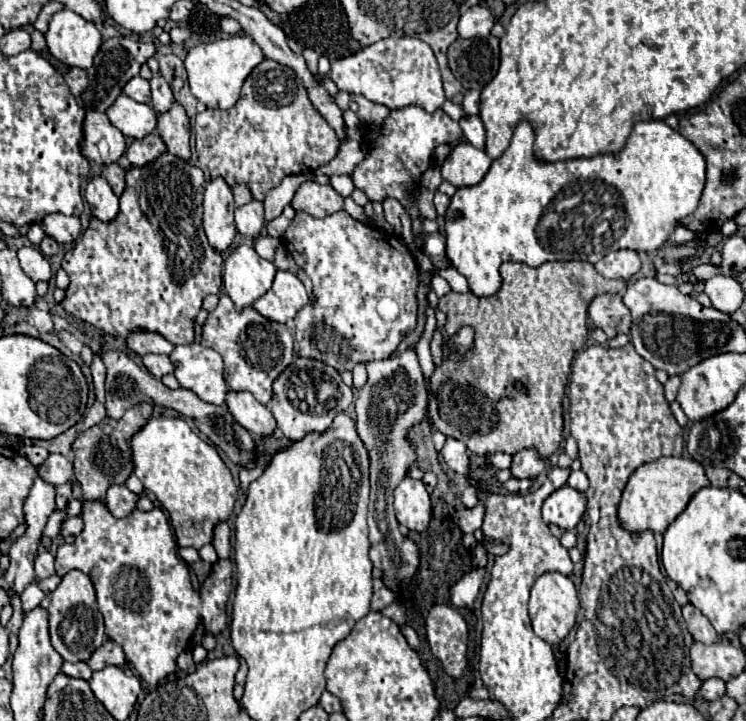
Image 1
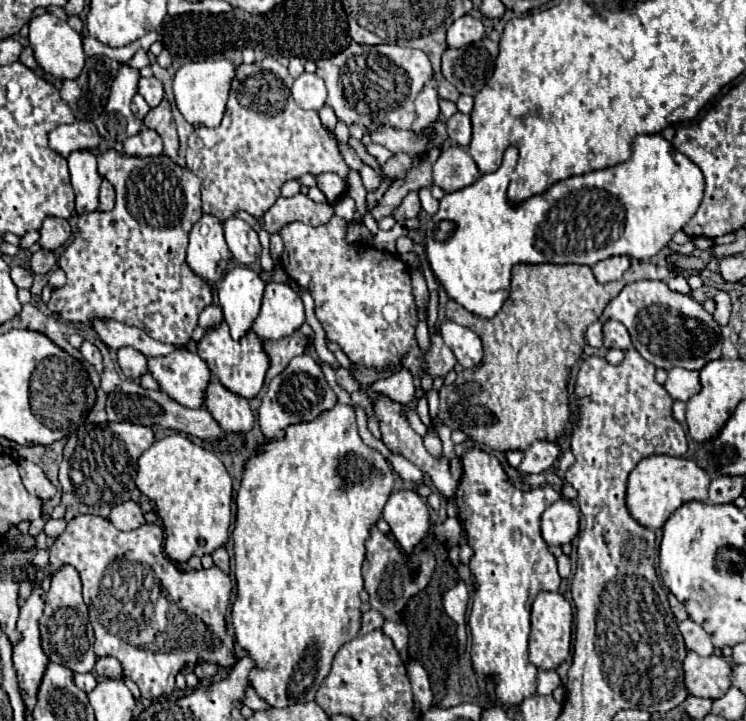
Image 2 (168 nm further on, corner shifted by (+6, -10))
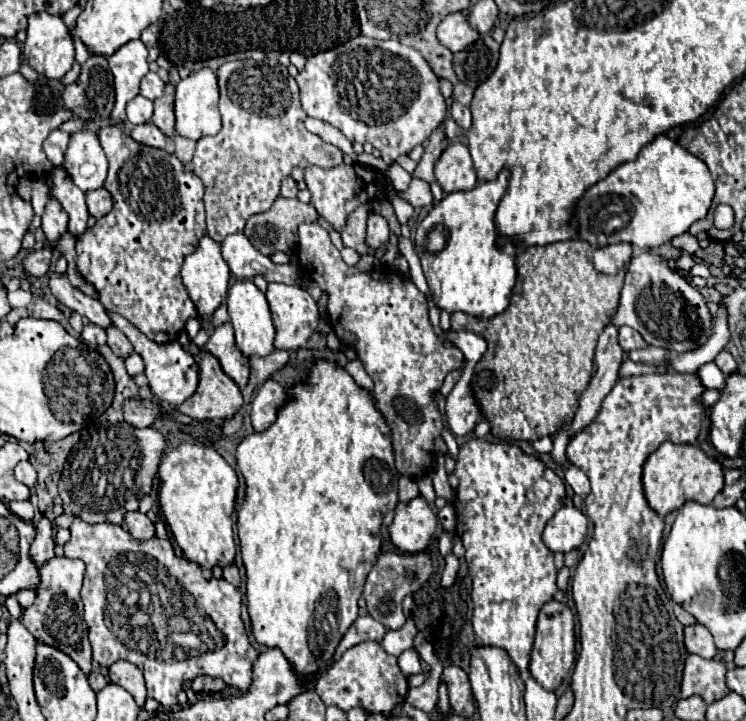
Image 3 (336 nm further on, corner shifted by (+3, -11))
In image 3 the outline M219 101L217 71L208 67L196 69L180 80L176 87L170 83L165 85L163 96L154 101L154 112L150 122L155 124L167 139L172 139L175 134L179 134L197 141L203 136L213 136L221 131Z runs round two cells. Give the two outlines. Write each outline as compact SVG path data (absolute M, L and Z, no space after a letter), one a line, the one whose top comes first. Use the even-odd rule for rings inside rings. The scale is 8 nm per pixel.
M203 67L193 70L189 76L180 80L174 96L175 130L190 140L197 141L203 136L213 136L222 128L222 118L219 112L220 91L217 71Z
M168 83L165 85L163 96L154 101L154 112L150 121L165 134L167 139L172 139L176 134L174 114L175 91L176 87L172 86L172 84Z

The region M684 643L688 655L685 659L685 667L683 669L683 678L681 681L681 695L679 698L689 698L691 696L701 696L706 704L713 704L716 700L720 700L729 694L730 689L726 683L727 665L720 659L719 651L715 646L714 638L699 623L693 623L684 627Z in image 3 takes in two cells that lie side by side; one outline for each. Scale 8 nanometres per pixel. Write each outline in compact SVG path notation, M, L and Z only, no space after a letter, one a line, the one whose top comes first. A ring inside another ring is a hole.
M699 623L684 627L684 643L687 653L697 654L706 659L714 659L719 656L711 632Z
M697 654L686 655L681 695L679 698L701 696L706 704L713 704L729 694L726 683L727 665L720 659L701 658Z

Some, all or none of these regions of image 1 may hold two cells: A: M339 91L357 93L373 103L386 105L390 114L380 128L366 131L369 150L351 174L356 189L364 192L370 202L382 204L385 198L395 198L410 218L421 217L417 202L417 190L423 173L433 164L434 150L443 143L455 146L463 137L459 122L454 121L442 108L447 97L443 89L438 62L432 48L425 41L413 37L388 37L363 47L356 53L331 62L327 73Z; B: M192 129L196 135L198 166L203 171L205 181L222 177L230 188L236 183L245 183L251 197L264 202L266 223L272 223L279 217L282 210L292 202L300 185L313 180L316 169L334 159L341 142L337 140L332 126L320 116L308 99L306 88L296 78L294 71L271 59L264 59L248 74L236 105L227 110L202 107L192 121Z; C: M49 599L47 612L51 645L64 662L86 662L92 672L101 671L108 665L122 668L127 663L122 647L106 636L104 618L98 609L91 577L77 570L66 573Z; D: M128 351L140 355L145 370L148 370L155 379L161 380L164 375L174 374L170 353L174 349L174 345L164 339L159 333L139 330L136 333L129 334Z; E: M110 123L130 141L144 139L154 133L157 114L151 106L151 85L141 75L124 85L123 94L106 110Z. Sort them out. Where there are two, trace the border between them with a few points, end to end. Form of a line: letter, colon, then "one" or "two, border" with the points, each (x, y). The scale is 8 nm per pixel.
A: two, border (440, 108), (427, 112), (416, 104), (409, 104), (391, 110)
B: two, border (313, 175), (307, 172), (288, 174), (264, 196), (263, 200)
C: two, border (107, 638), (95, 650), (84, 661)
D: two, border (141, 356), (148, 353), (166, 354), (168, 356)
E: two, border (123, 94), (125, 93), (137, 102), (150, 104)

